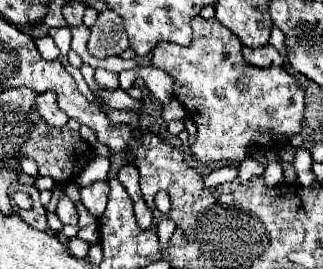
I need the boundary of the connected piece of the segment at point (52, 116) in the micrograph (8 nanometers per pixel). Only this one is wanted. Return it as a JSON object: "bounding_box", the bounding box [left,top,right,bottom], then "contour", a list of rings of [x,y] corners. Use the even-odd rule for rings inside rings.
{"bounding_box":[35,92,69,128],"contour":[[[53,92],[39,94],[39,96],[35,98],[35,102],[37,102],[37,104],[35,104],[35,108],[37,108],[39,116],[41,116],[47,124],[57,126],[57,128],[61,128],[61,126],[65,126],[65,124],[67,124],[69,116],[57,108],[57,102],[55,102]]]}

